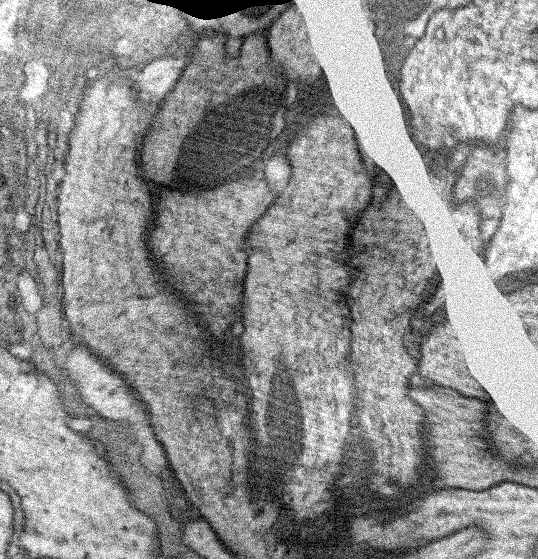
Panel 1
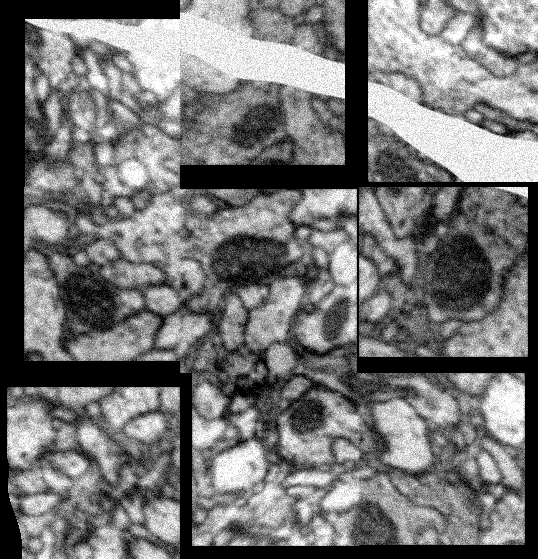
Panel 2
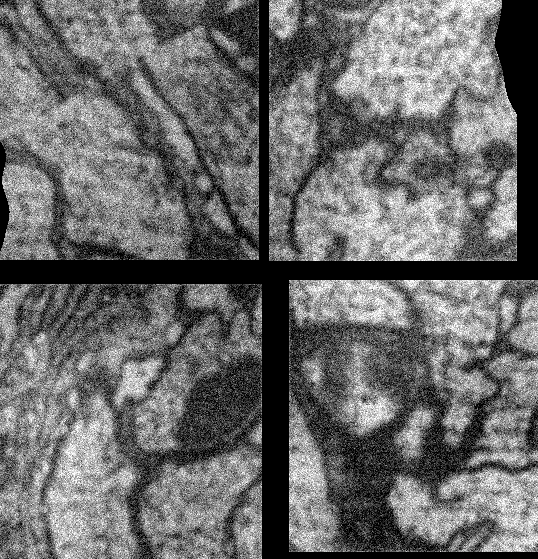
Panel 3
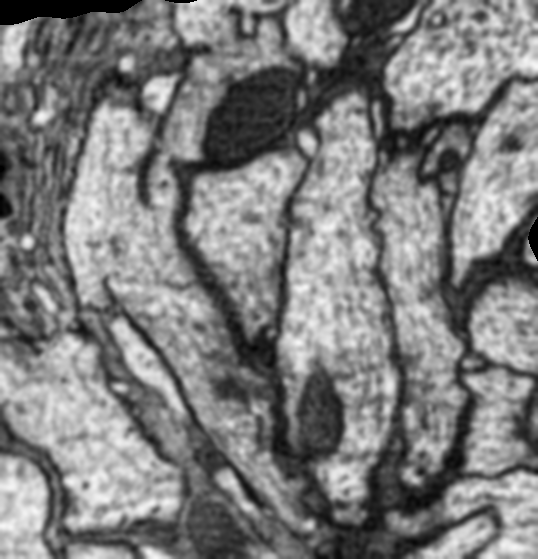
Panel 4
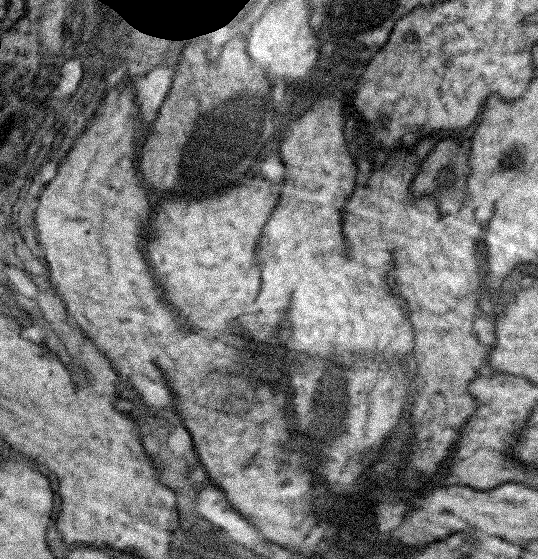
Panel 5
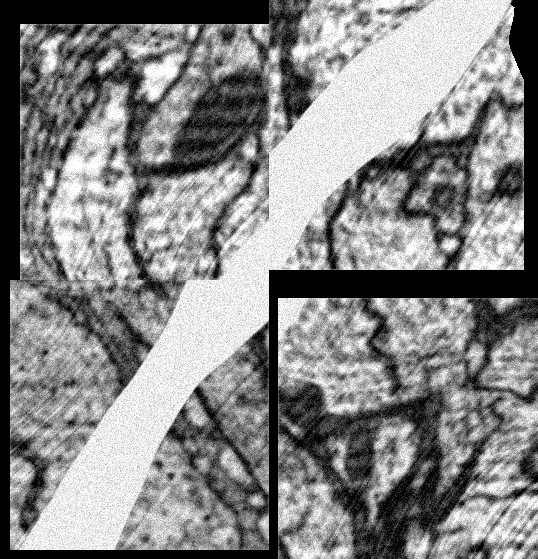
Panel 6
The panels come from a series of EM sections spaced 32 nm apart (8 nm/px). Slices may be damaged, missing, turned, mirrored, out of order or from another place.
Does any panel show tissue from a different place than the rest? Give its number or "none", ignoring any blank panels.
2

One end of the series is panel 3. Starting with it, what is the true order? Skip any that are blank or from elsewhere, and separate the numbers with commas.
3, 6, 5, 1, 4

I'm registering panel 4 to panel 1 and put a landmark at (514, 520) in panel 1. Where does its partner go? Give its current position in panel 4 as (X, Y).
(520, 508)

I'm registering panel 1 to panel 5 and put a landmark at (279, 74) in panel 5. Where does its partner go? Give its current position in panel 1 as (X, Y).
(295, 70)

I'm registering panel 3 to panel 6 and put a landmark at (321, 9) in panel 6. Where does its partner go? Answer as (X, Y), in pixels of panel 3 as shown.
(378, 41)

